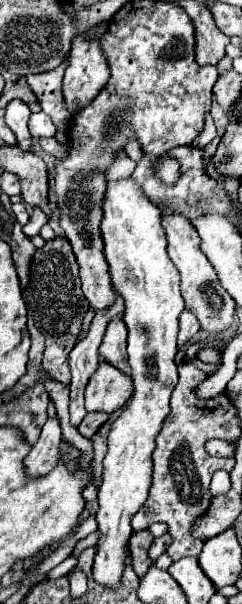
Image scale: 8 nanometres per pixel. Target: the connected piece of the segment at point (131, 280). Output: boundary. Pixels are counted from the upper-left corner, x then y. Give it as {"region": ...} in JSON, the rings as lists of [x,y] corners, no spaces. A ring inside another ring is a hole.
{"region":[[[131,177],[107,181],[107,193],[103,195],[101,237],[113,289],[125,301],[123,321],[129,329],[127,353],[135,383],[129,407],[123,409],[119,419],[111,425],[107,439],[109,451],[103,461],[103,485],[97,495],[97,523],[101,539],[97,543],[93,575],[101,585],[117,587],[125,563],[125,547],[133,533],[131,515],[137,513],[139,505],[147,499],[153,473],[151,453],[155,449],[155,435],[169,413],[169,397],[177,383],[177,333],[179,315],[183,313],[185,303],[179,291],[179,271],[167,255],[159,209]]]}

